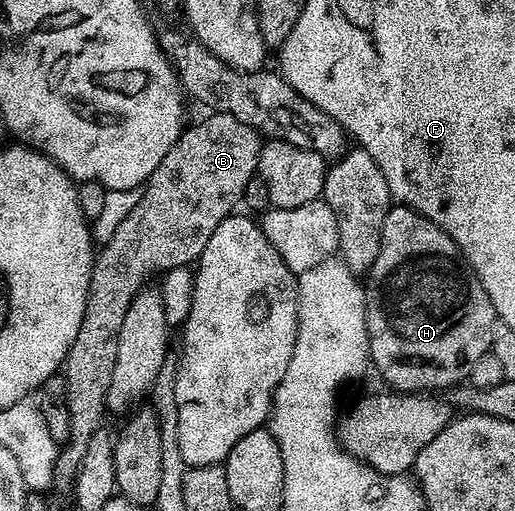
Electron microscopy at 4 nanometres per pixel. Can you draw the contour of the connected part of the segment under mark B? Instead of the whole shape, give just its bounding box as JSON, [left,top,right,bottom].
[55,112,261,482]

